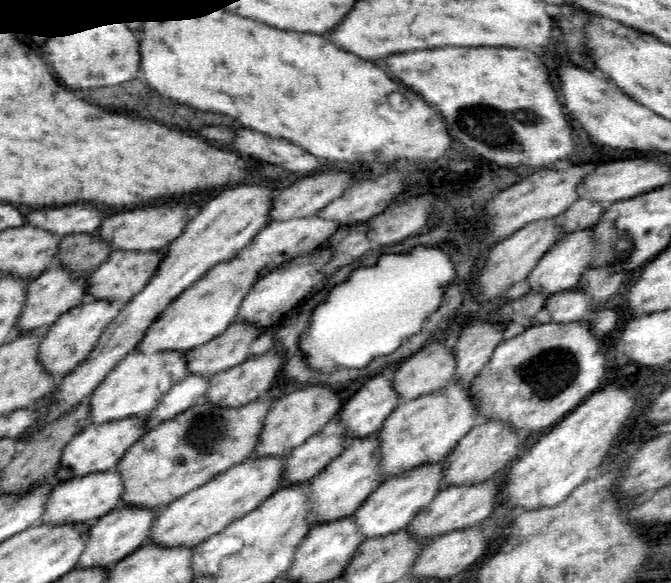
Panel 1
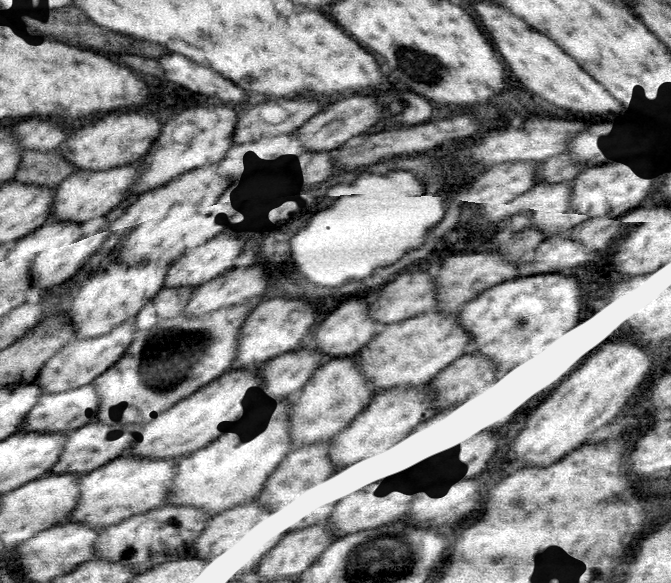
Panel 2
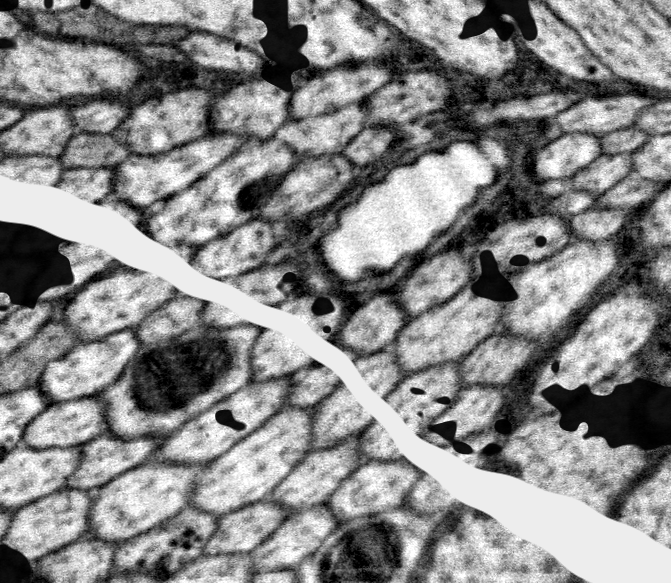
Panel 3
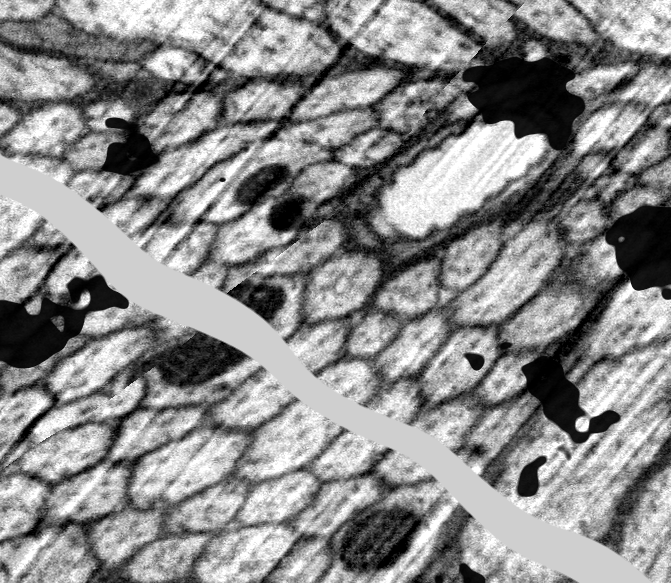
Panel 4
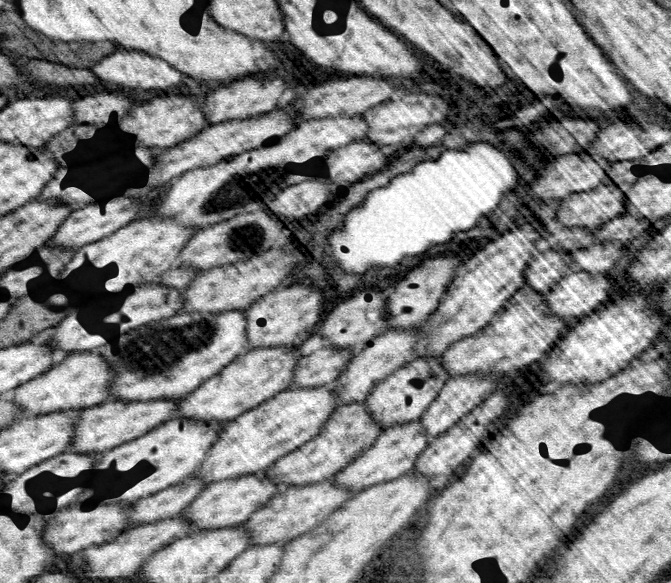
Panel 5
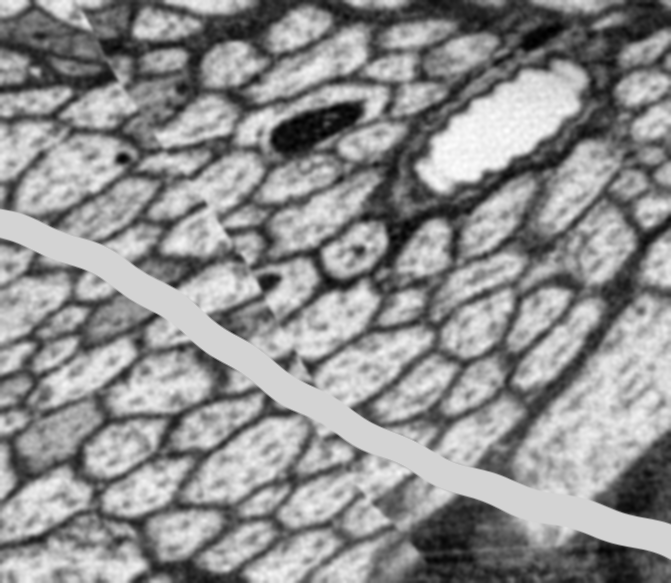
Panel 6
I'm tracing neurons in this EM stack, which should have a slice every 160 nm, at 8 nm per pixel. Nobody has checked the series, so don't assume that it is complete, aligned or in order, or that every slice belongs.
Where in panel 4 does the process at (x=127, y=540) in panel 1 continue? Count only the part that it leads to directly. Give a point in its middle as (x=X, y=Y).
(x=145, y=431)

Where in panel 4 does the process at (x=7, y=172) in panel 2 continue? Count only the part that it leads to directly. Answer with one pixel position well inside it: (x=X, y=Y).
(x=45, y=132)

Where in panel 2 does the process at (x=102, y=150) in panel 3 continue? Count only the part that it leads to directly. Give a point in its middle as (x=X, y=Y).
(x=42, y=170)

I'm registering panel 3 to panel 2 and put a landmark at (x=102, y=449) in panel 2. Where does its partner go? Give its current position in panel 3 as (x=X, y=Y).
(x=89, y=475)

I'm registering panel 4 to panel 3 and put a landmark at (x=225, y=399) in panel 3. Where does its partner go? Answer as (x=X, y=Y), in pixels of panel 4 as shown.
(x=237, y=388)

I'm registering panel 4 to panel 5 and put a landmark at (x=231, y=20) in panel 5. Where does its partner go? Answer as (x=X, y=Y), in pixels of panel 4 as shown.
(x=259, y=3)

